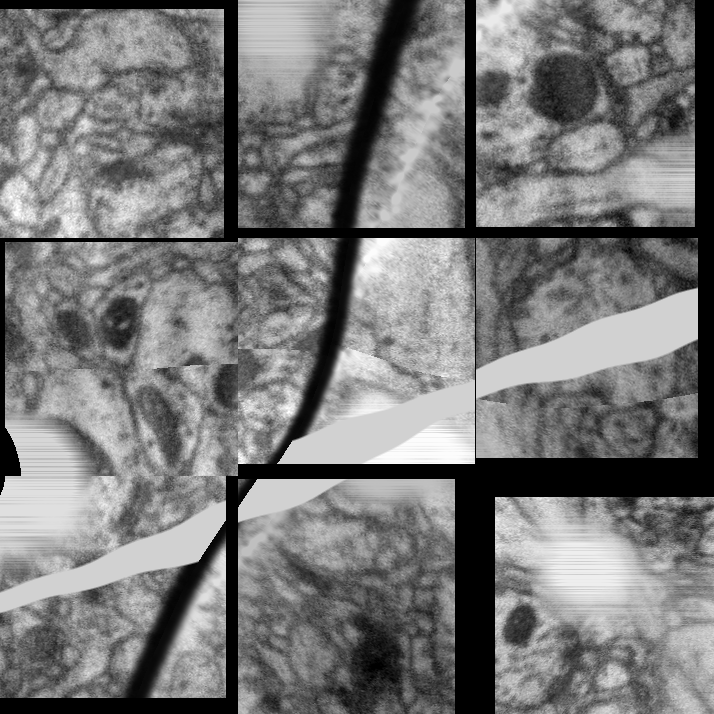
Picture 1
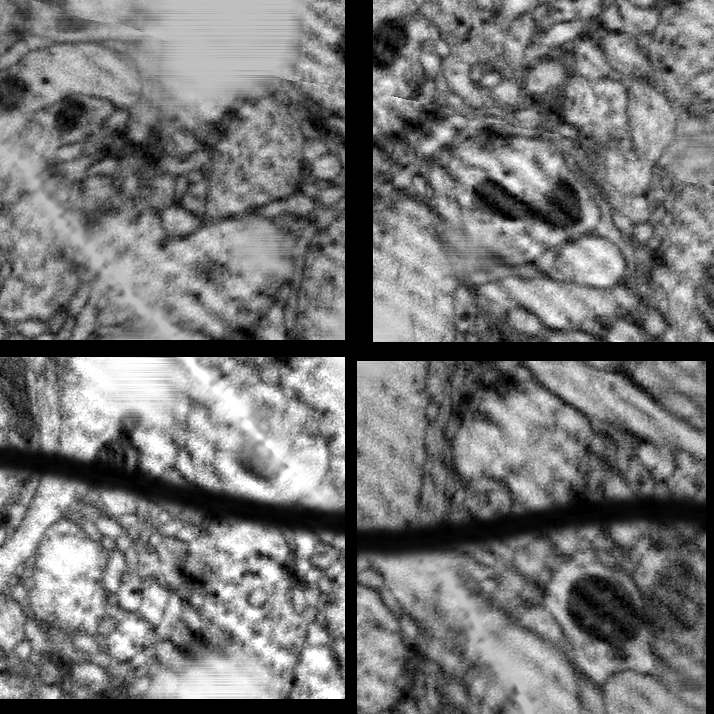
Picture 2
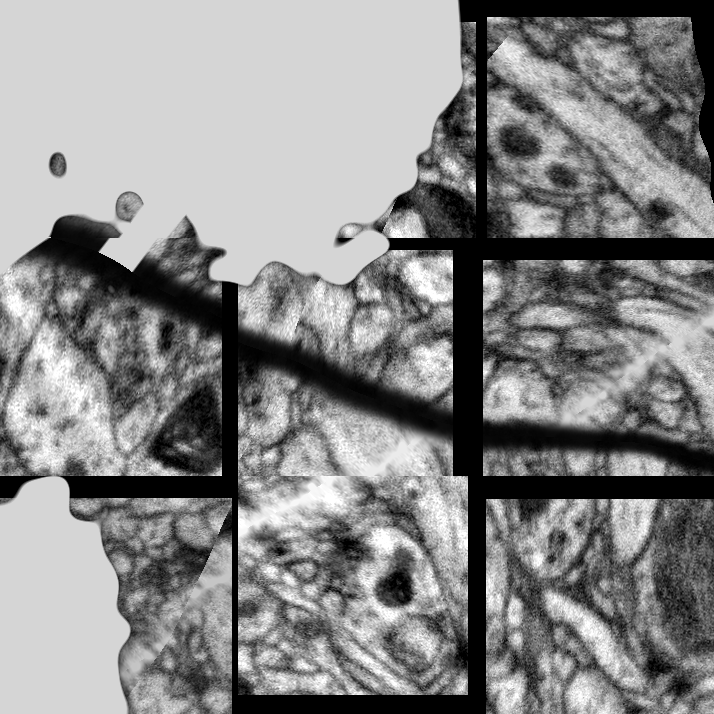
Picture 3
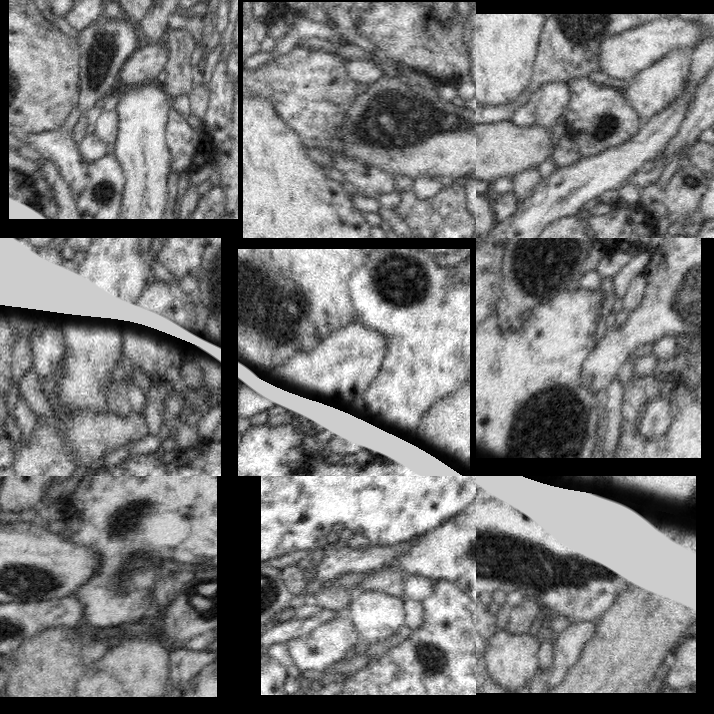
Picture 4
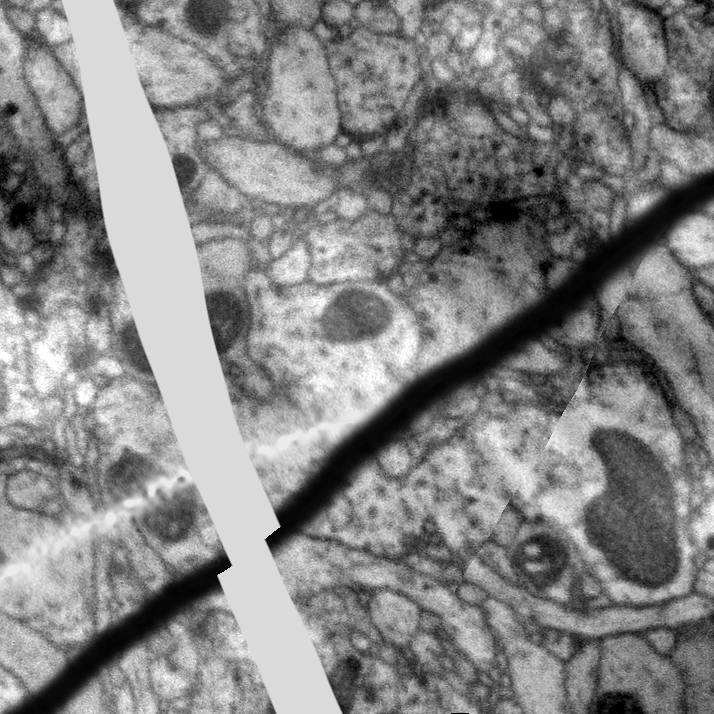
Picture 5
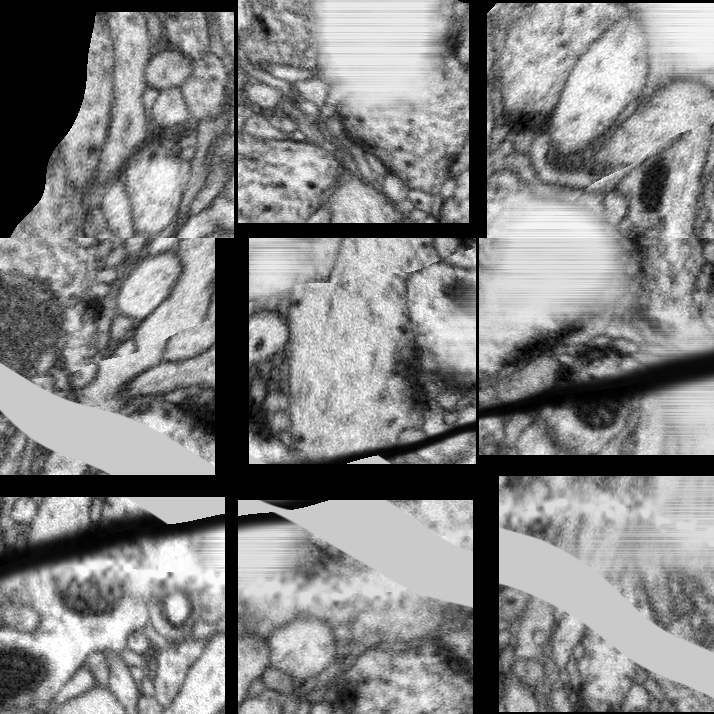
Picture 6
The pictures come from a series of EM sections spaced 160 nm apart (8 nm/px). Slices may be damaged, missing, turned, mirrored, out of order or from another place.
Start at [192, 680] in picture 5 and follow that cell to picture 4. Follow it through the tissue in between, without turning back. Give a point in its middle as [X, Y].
[510, 662]

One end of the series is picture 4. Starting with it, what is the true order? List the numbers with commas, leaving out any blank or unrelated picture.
4, 5, 6, 2, 1, 3

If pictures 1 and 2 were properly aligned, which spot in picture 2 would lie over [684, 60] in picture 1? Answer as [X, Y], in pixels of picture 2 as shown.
[674, 187]

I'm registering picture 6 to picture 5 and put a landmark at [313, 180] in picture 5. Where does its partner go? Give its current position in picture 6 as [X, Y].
[573, 155]

